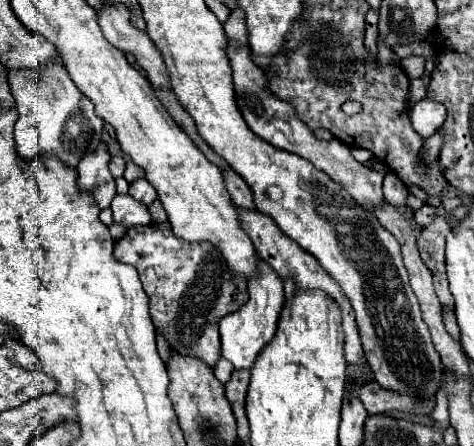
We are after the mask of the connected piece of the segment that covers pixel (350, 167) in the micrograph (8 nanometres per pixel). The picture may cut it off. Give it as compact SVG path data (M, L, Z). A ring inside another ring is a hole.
M233 40L227 42L227 58L231 62L231 70L233 70L233 86L235 86L235 100L239 106L239 112L243 114L247 126L265 142L273 144L279 150L287 150L293 152L297 156L307 158L309 162L313 162L319 170L323 170L333 182L341 184L353 198L355 202L359 202L359 206L363 206L369 212L375 212L377 206L385 204L385 196L383 196L383 174L375 172L373 168L367 168L365 164L357 162L349 148L333 138L331 142L321 142L313 136L313 132L297 118L295 106L289 102L283 102L281 98L277 98L271 90L269 90L269 80L265 76L265 72L251 60L251 50L249 46L237 44Z

